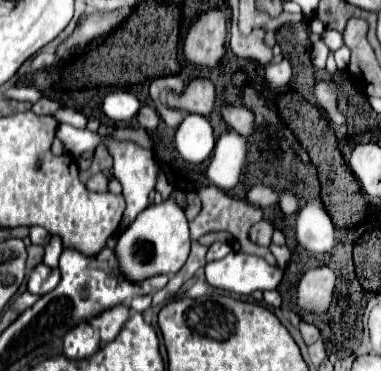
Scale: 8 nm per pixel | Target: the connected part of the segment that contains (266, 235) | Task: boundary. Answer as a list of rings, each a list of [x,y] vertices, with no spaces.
[[[262,220],[262,222],[258,222],[258,224],[254,224],[252,228],[250,228],[250,232],[248,232],[248,238],[254,242],[254,244],[258,244],[258,246],[268,246],[272,240],[272,232],[274,232],[274,228],[272,228],[272,224],[268,224],[266,220]]]

